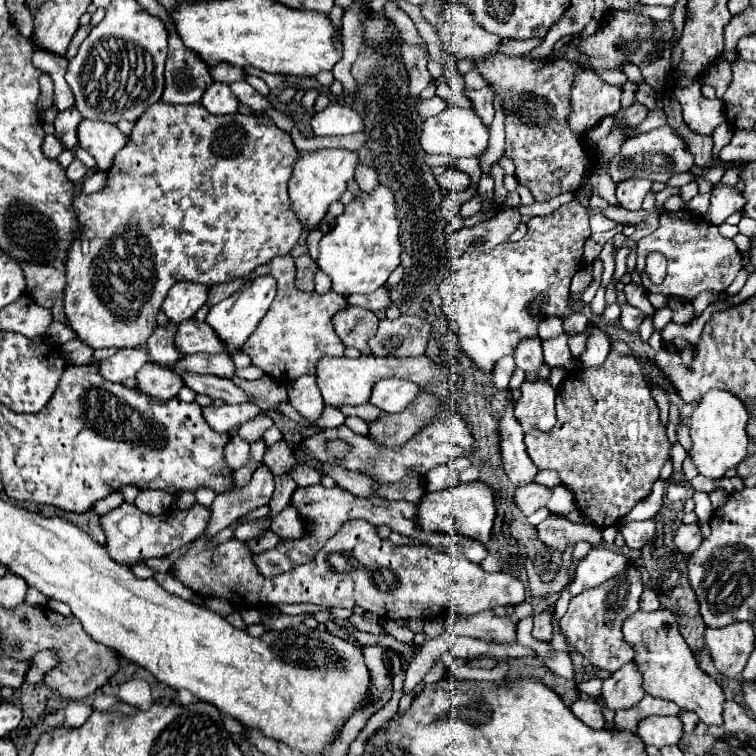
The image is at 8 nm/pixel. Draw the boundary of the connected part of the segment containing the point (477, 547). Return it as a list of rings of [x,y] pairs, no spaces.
[[[311,485],[311,487],[303,487],[297,489],[291,497],[291,503],[299,509],[301,515],[305,515],[307,519],[311,519],[311,533],[307,533],[307,537],[303,537],[303,541],[287,541],[287,543],[279,543],[277,547],[273,547],[271,551],[263,551],[255,557],[255,563],[259,565],[259,571],[265,577],[273,577],[279,575],[283,571],[293,569],[295,565],[303,565],[307,561],[311,561],[315,557],[315,553],[325,545],[327,537],[331,537],[331,533],[335,533],[335,529],[339,529],[339,525],[343,525],[343,521],[349,519],[365,519],[371,525],[389,525],[393,531],[419,539],[425,545],[435,545],[435,547],[451,547],[451,549],[459,549],[467,559],[481,563],[487,557],[487,549],[483,543],[471,539],[471,537],[461,537],[461,535],[451,535],[451,533],[439,533],[439,531],[425,531],[417,527],[417,505],[415,503],[407,503],[407,501],[389,501],[389,499],[381,499],[381,497],[373,497],[373,499],[365,499],[365,497],[355,497],[353,493],[347,493],[341,487],[333,487],[333,489],[325,489],[323,485]]]

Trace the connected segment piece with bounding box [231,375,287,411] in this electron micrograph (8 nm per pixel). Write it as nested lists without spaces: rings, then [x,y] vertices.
[[[263,375],[257,381],[247,381],[247,379],[234,376],[231,381],[239,389],[243,389],[247,393],[249,401],[259,405],[263,411],[271,411],[277,407],[279,401],[287,399],[287,387],[279,381],[275,381],[273,377],[267,377],[267,375]]]

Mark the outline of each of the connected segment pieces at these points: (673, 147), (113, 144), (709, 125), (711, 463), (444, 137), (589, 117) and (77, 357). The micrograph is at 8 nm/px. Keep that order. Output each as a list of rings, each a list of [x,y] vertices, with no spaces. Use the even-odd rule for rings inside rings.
[[[663,125],[649,133],[635,135],[627,143],[623,143],[621,151],[611,159],[609,167],[611,167],[611,177],[615,183],[623,179],[631,179],[631,177],[643,177],[643,179],[667,183],[673,175],[691,171],[695,167],[695,159],[691,151],[687,149],[687,143],[681,139],[681,135],[671,125]]]
[[[83,119],[77,137],[79,137],[79,145],[97,161],[97,167],[101,171],[111,169],[113,157],[127,143],[127,137],[119,131],[119,127],[105,121]]]
[[[679,77],[675,97],[683,107],[685,123],[701,135],[711,135],[713,129],[725,121],[725,107],[721,99],[707,99],[701,93],[697,77]]]
[[[711,389],[703,395],[691,417],[691,431],[689,431],[693,439],[693,451],[689,455],[693,457],[693,463],[697,465],[697,471],[701,475],[709,479],[723,477],[727,469],[733,469],[739,461],[745,459],[749,445],[747,421],[749,421],[749,413],[743,401],[731,391]]]
[[[447,105],[445,111],[441,111],[435,117],[427,117],[421,131],[421,147],[427,153],[435,155],[451,155],[451,157],[481,157],[489,147],[489,127],[481,121],[481,117],[473,109],[461,109],[455,105]]]
[[[583,71],[575,77],[571,97],[571,129],[575,129],[577,133],[587,133],[597,125],[601,117],[619,111],[621,87],[601,81],[591,71]]]
[[[71,339],[61,349],[63,349],[63,355],[67,357],[67,361],[73,365],[85,365],[85,363],[93,361],[93,349],[89,345],[83,345],[79,339]]]

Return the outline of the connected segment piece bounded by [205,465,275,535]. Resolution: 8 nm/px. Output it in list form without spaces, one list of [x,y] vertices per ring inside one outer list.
[[[261,465],[253,473],[247,487],[219,493],[215,497],[215,501],[211,505],[211,521],[205,529],[205,533],[215,535],[221,529],[225,529],[227,525],[231,525],[233,521],[237,521],[239,517],[251,513],[253,509],[269,505],[273,491],[275,491],[273,475],[265,465]]]

